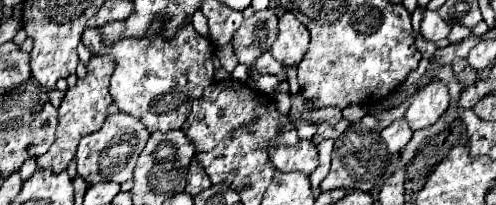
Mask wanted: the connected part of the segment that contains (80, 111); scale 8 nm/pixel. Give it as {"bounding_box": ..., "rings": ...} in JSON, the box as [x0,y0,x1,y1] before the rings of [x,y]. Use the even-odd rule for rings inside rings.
{"bounding_box":[37,58,113,170],"rings":[[[91,58],[91,62],[87,64],[87,76],[83,80],[77,80],[77,86],[73,90],[67,90],[67,94],[59,106],[57,138],[55,138],[53,146],[49,148],[49,152],[45,152],[43,156],[37,156],[37,168],[41,168],[41,170],[45,170],[45,168],[65,170],[77,152],[79,140],[85,134],[99,130],[99,126],[107,118],[105,116],[107,106],[111,104],[111,96],[109,96],[111,74],[113,74],[113,60],[111,58]]]}

